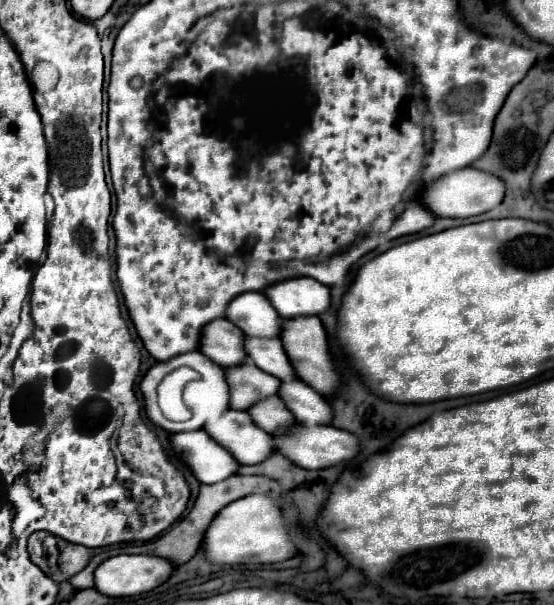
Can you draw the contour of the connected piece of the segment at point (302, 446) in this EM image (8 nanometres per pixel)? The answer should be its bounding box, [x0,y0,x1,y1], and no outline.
[273,424,361,470]

